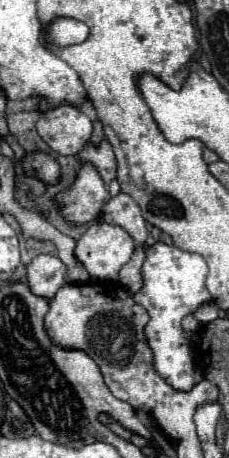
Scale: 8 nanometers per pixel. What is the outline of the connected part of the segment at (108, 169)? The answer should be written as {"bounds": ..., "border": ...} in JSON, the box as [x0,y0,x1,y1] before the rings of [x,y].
{"bounds":[78,140,116,184],"border":[[[102,140],[102,144],[100,144],[98,148],[92,146],[92,144],[88,144],[88,146],[78,154],[78,158],[80,158],[82,162],[94,164],[106,184],[110,184],[110,182],[116,178],[116,156],[114,156],[112,146],[110,146],[108,140]]]}

